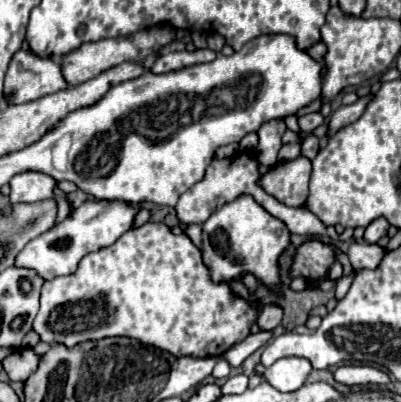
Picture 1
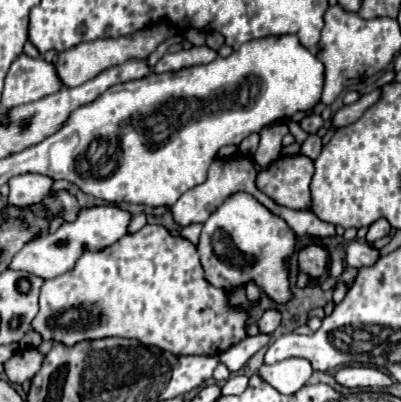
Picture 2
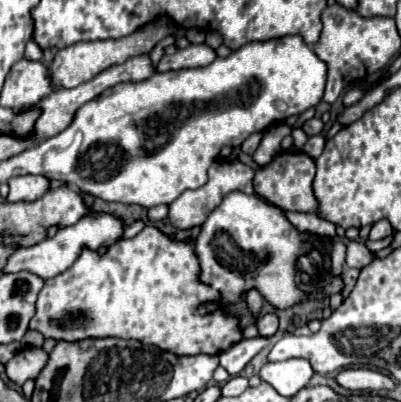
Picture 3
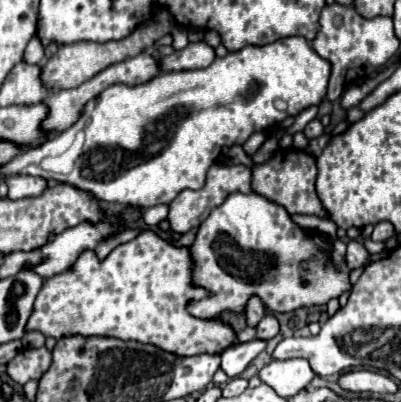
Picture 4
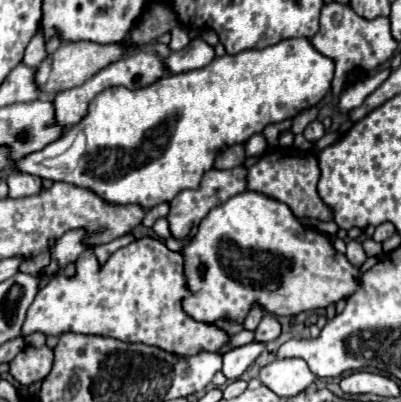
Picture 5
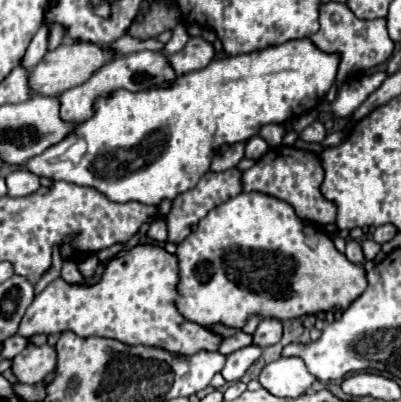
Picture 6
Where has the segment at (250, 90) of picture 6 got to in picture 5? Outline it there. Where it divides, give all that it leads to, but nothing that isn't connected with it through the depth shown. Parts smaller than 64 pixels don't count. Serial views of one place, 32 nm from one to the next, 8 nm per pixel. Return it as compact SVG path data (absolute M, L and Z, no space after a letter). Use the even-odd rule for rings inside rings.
M308 38L282 40L264 50L248 50L236 56L214 58L206 68L172 74L168 80L160 80L160 84L152 84L152 88L110 88L92 100L88 116L72 126L56 144L48 144L44 152L34 152L28 160L20 160L14 164L14 170L28 172L40 178L62 180L76 184L80 188L90 188L108 202L114 204L140 204L146 208L158 206L162 202L170 202L176 194L188 188L196 188L200 184L204 172L212 168L212 162L222 146L244 144L250 136L260 134L264 126L284 122L288 118L298 116L308 106L318 106L322 98L328 94L334 78L334 60L320 54ZM82 132L86 136L86 152L78 160L78 166L72 170L62 170L60 166L48 168L40 164L46 158L56 158L64 154L76 134Z

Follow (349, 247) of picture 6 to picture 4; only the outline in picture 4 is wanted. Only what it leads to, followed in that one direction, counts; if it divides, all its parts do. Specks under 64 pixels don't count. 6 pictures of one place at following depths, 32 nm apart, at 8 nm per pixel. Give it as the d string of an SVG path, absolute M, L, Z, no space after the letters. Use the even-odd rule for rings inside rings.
M358 240L348 242L348 252L346 252L346 262L350 268L362 268L368 262L368 252Z

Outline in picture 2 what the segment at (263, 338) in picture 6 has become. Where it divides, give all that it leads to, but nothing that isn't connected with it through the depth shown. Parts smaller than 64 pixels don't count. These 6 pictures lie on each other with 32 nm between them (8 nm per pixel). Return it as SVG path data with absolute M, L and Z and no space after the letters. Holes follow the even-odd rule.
M266 310L264 316L258 320L258 328L262 334L272 334L280 324L280 312L278 310Z

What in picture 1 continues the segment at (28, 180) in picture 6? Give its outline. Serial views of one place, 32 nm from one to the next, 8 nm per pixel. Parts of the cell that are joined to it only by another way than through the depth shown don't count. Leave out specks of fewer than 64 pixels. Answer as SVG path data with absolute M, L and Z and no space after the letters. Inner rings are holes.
M22 172L10 180L10 202L12 204L32 204L54 196L56 180L44 176L42 172Z

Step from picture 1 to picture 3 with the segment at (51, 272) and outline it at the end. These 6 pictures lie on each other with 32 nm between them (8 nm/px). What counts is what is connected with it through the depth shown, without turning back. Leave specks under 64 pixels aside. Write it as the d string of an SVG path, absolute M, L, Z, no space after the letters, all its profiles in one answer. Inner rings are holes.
M106 212L88 214L78 224L58 230L54 236L46 238L44 242L40 242L40 244L36 244L32 248L20 248L20 250L16 250L8 258L6 266L2 268L2 274L14 274L14 272L28 270L28 272L34 272L40 278L48 280L52 276L58 276L60 272L66 272L76 262L76 258L80 256L80 252L84 248L98 250L104 244L114 244L122 236L122 230L124 230L124 222L120 218L116 218L116 216L112 216L112 214L106 214Z

